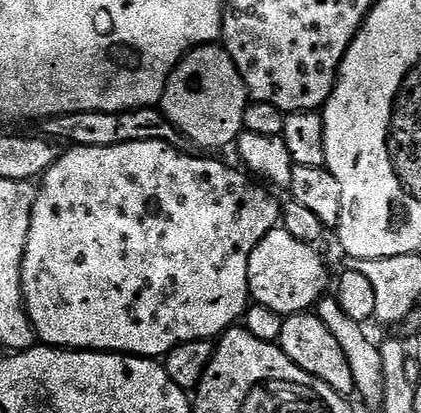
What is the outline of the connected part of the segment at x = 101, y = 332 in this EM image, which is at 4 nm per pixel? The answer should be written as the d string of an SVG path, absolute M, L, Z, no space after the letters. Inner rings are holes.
M150 141L149 143L121 143L117 147L81 147L80 145L68 148L60 152L59 158L49 167L49 171L44 173L41 178L41 184L38 186L35 195L35 206L29 225L29 239L25 243L25 255L23 256L23 270L21 271L21 283L23 284L23 305L27 308L27 317L31 321L31 326L35 329L36 338L44 345L53 345L56 349L73 349L76 351L102 351L104 353L125 353L132 357L145 357L148 359L162 359L166 357L173 347L181 343L190 341L205 341L208 339L218 338L227 332L236 324L235 321L244 316L249 308L249 290L247 288L247 276L249 275L249 255L253 255L253 247L265 239L265 235L271 229L276 228L281 221L281 201L278 201L270 188L262 184L254 185L252 178L246 172L238 173L235 169L230 169L227 165L222 165L219 161L210 161L210 156L199 155L203 157L190 157L187 153L182 153L182 148L174 145L166 145L160 141Z

